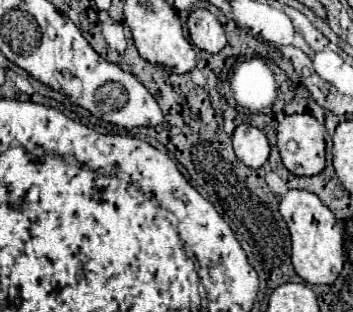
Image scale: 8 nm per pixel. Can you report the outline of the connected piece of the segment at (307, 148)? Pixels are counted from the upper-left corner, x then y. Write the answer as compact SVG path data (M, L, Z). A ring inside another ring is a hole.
M288 115L278 125L278 151L294 175L318 175L326 165L324 125L312 115Z

